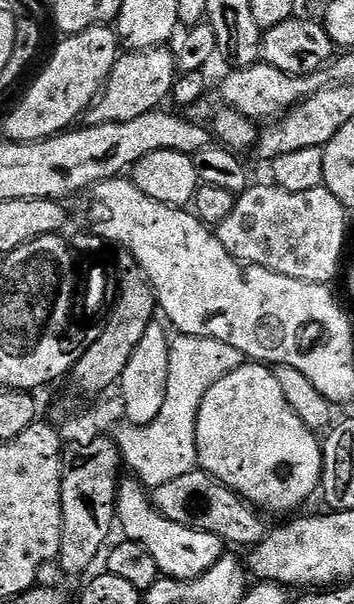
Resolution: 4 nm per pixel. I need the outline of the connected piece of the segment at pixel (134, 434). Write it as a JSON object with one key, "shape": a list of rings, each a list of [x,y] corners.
{"shape":[[[172,335],[169,346],[169,386],[165,389],[165,402],[153,422],[126,425],[127,433],[121,439],[124,465],[135,472],[178,474],[196,471],[199,463],[197,414],[201,410],[201,402],[205,402],[205,394],[209,394],[209,386],[213,386],[213,382],[221,382],[225,374],[233,374],[233,370],[244,363],[241,350],[229,346],[229,342],[217,342],[217,338]]]}

